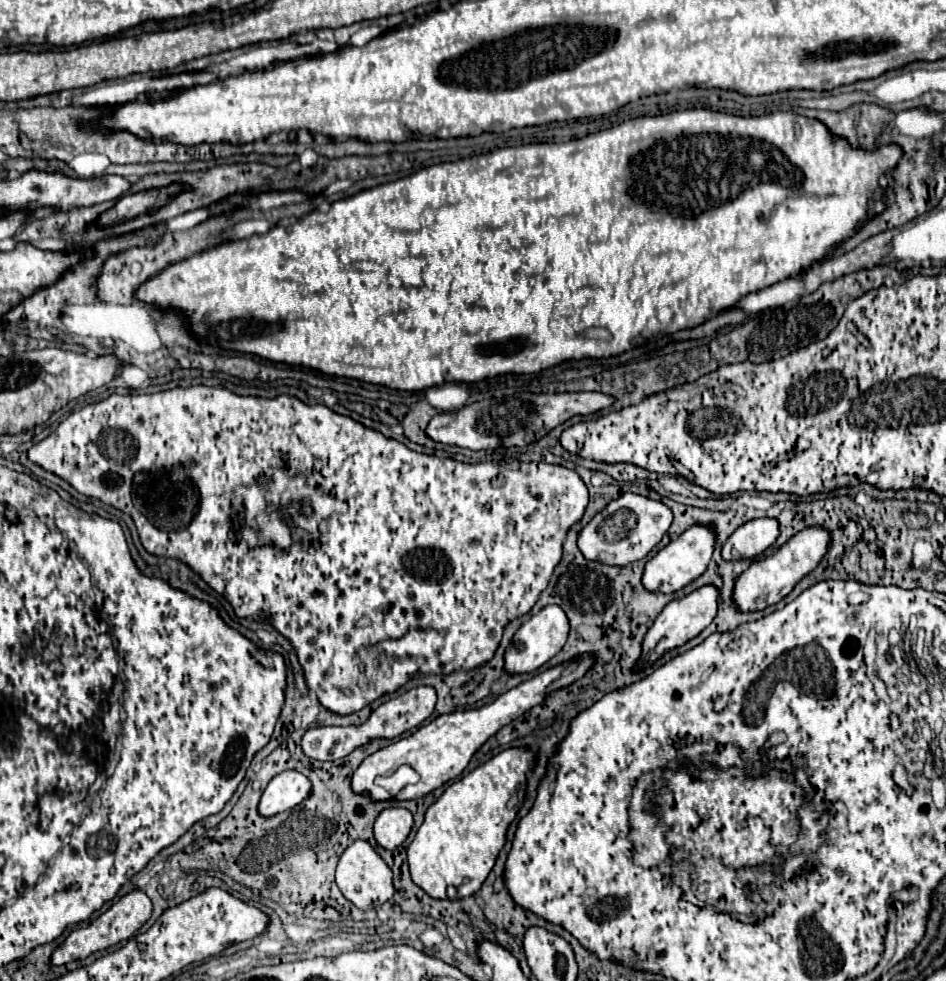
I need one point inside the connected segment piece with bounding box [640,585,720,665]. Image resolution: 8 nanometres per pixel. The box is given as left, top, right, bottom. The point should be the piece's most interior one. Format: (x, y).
(682, 619)

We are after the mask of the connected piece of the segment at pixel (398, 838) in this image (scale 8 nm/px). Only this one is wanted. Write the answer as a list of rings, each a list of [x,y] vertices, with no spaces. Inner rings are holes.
[[[390,807],[390,809],[384,809],[376,823],[374,823],[374,839],[380,847],[384,849],[396,849],[400,847],[410,829],[412,829],[412,813],[408,809],[402,809],[402,807]]]

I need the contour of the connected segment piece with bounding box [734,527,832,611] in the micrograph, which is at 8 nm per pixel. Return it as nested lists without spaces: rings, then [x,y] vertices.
[[[806,527],[806,529],[798,531],[786,545],[782,545],[772,555],[752,563],[750,569],[744,571],[736,579],[734,601],[736,601],[738,609],[756,611],[756,609],[764,609],[768,605],[782,601],[802,577],[806,577],[810,571],[814,571],[818,567],[818,563],[822,561],[822,557],[830,549],[830,545],[832,545],[832,535],[824,527]]]

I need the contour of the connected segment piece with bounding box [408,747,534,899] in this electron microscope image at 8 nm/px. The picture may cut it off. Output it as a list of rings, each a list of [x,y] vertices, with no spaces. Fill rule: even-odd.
[[[524,747],[506,749],[454,781],[442,797],[428,807],[426,819],[408,847],[412,881],[420,889],[430,897],[446,899],[452,887],[456,887],[454,897],[460,899],[474,895],[482,887],[506,843],[506,829],[522,805],[530,767],[534,767],[534,751],[526,751]]]

